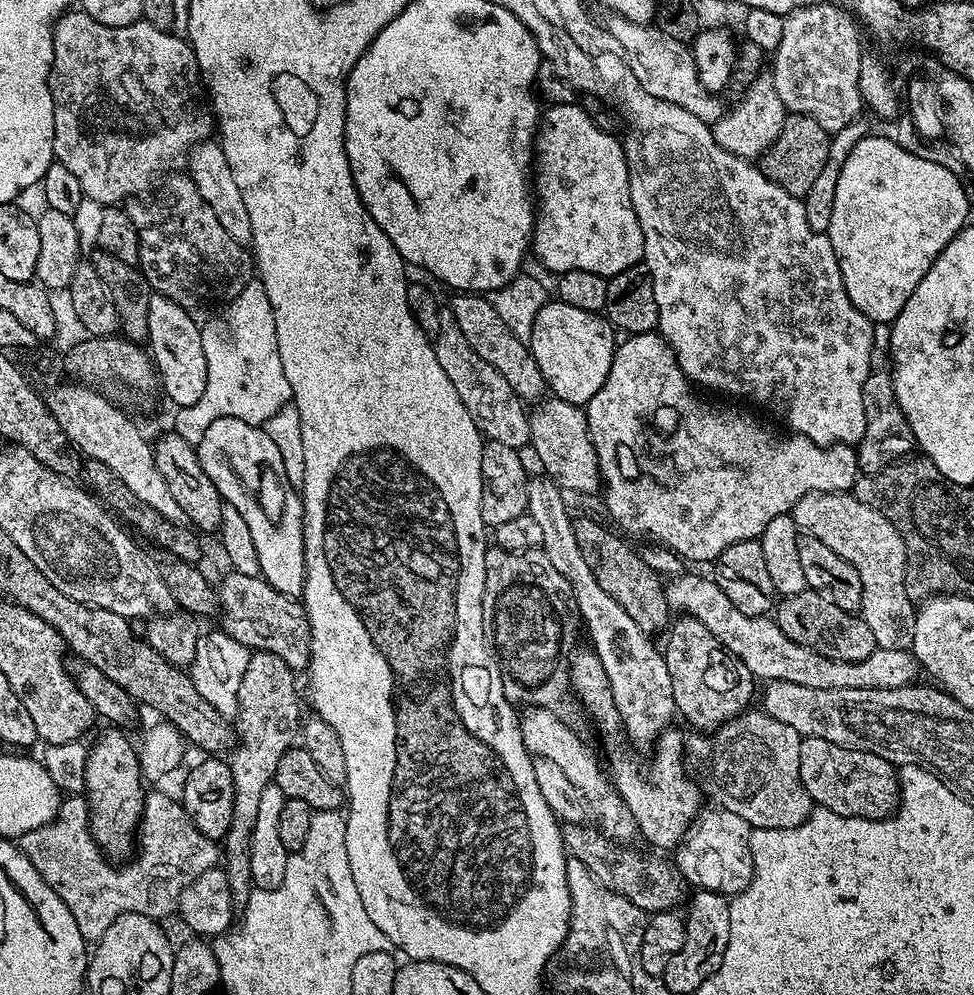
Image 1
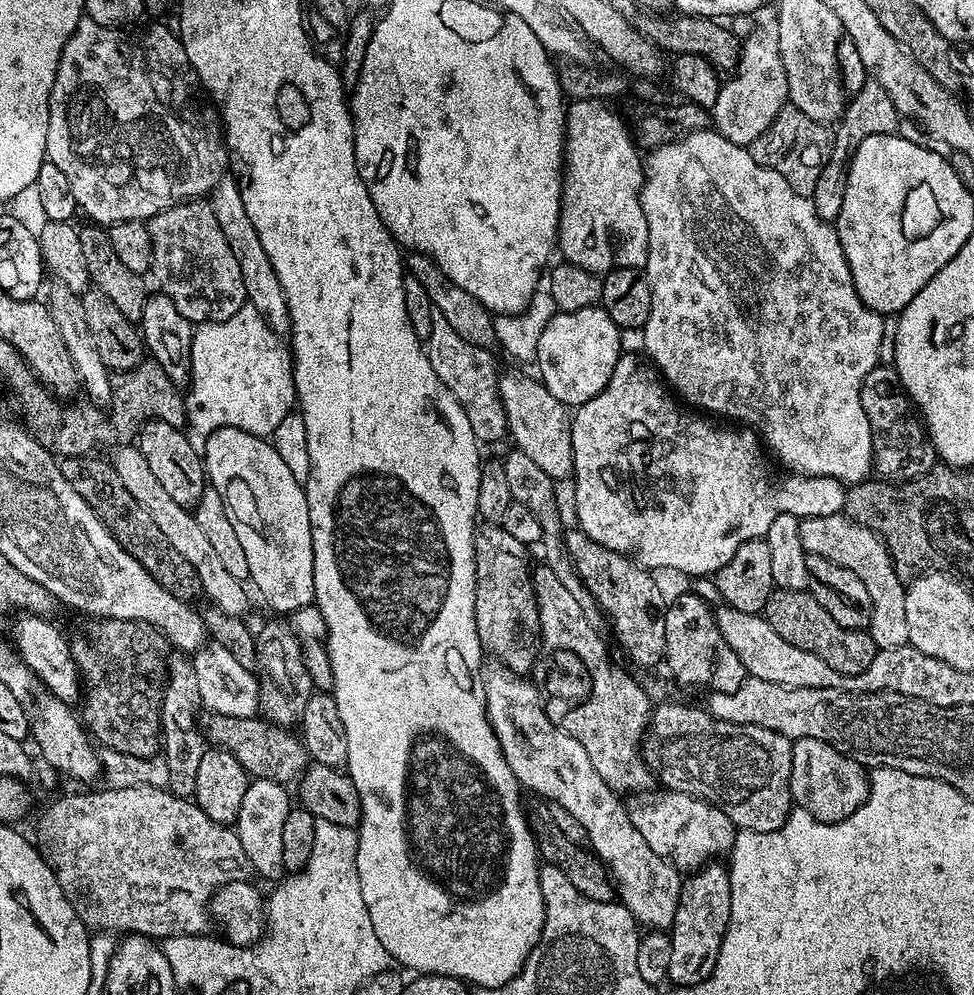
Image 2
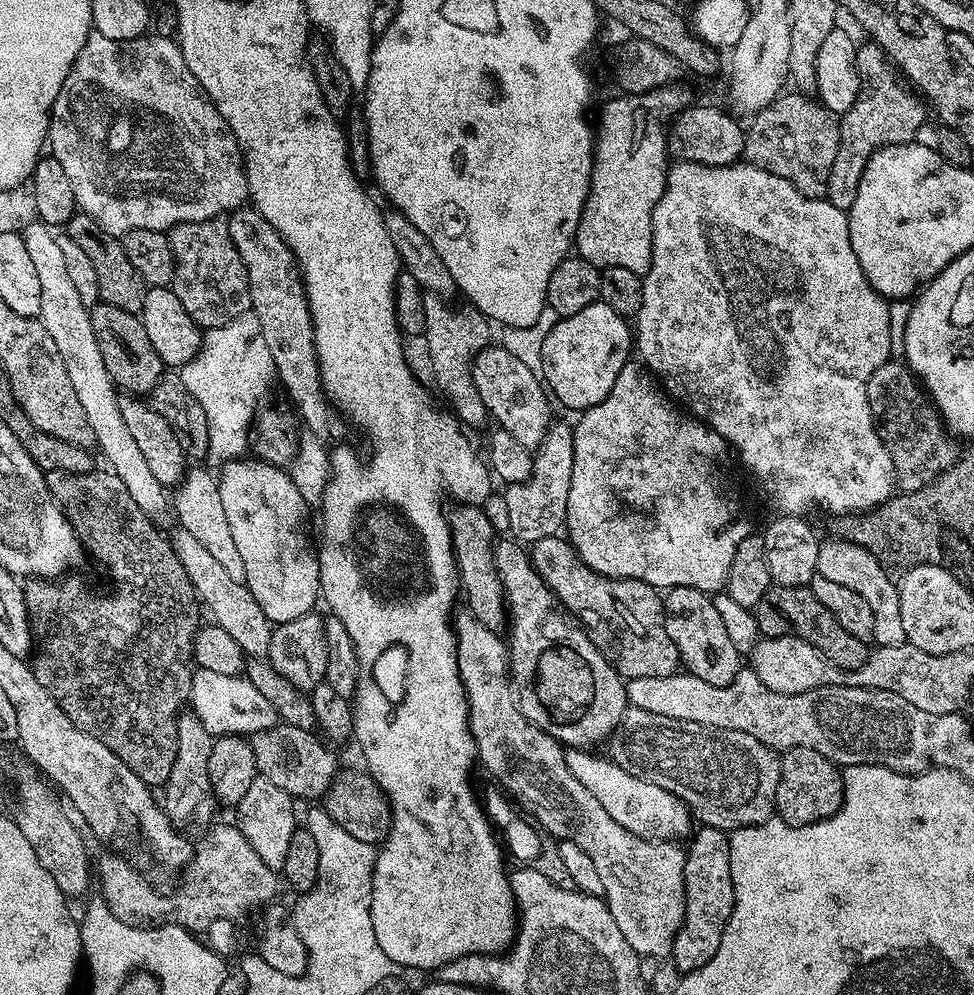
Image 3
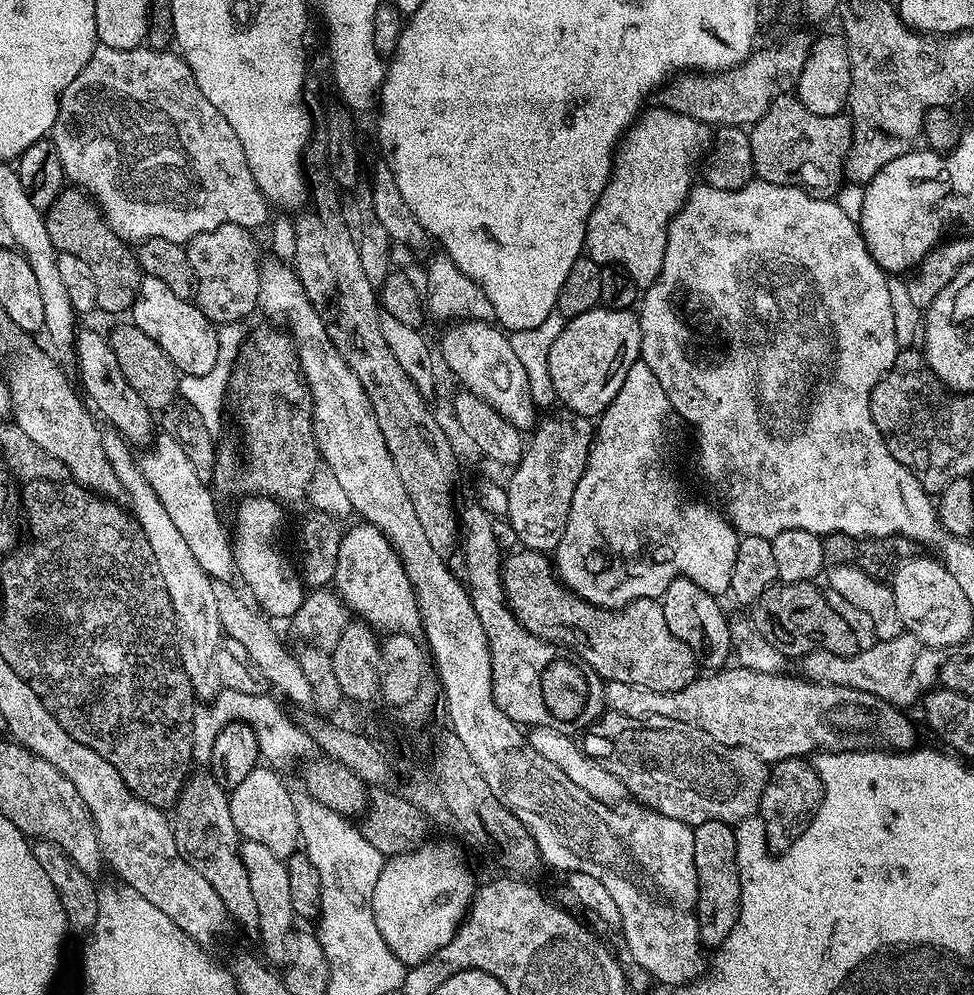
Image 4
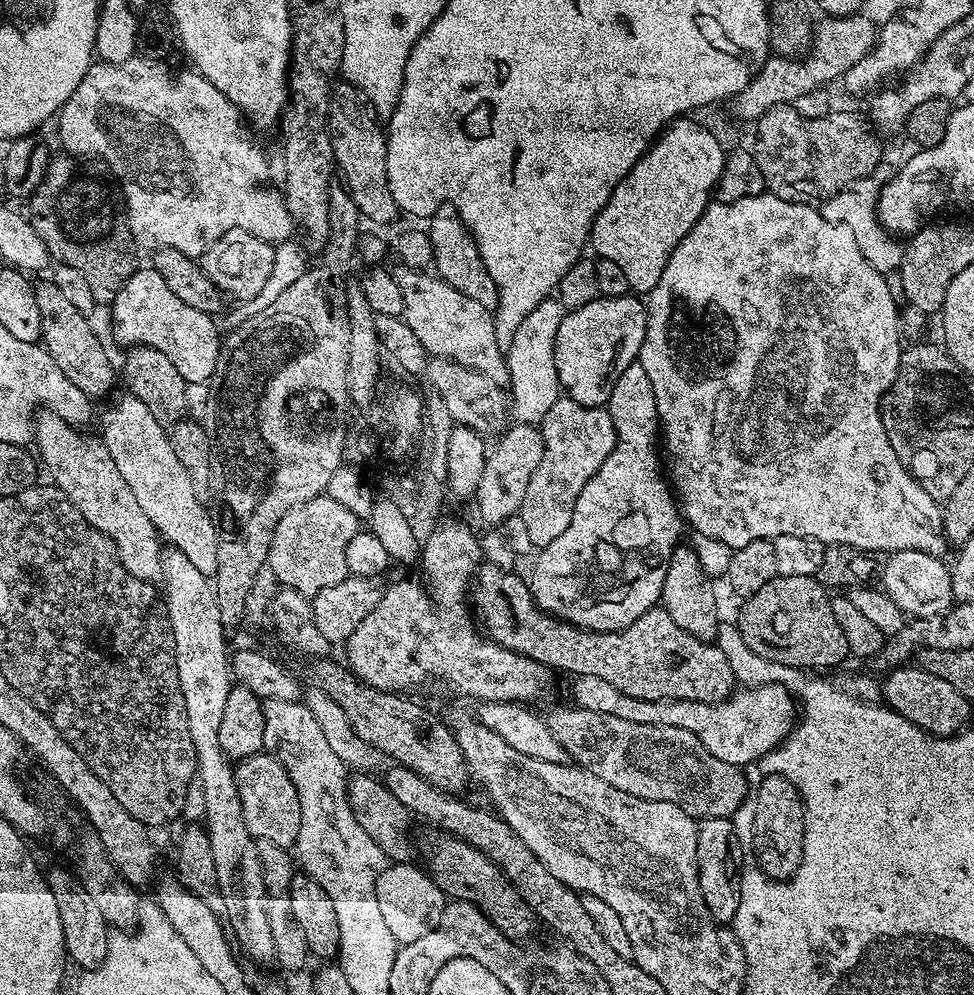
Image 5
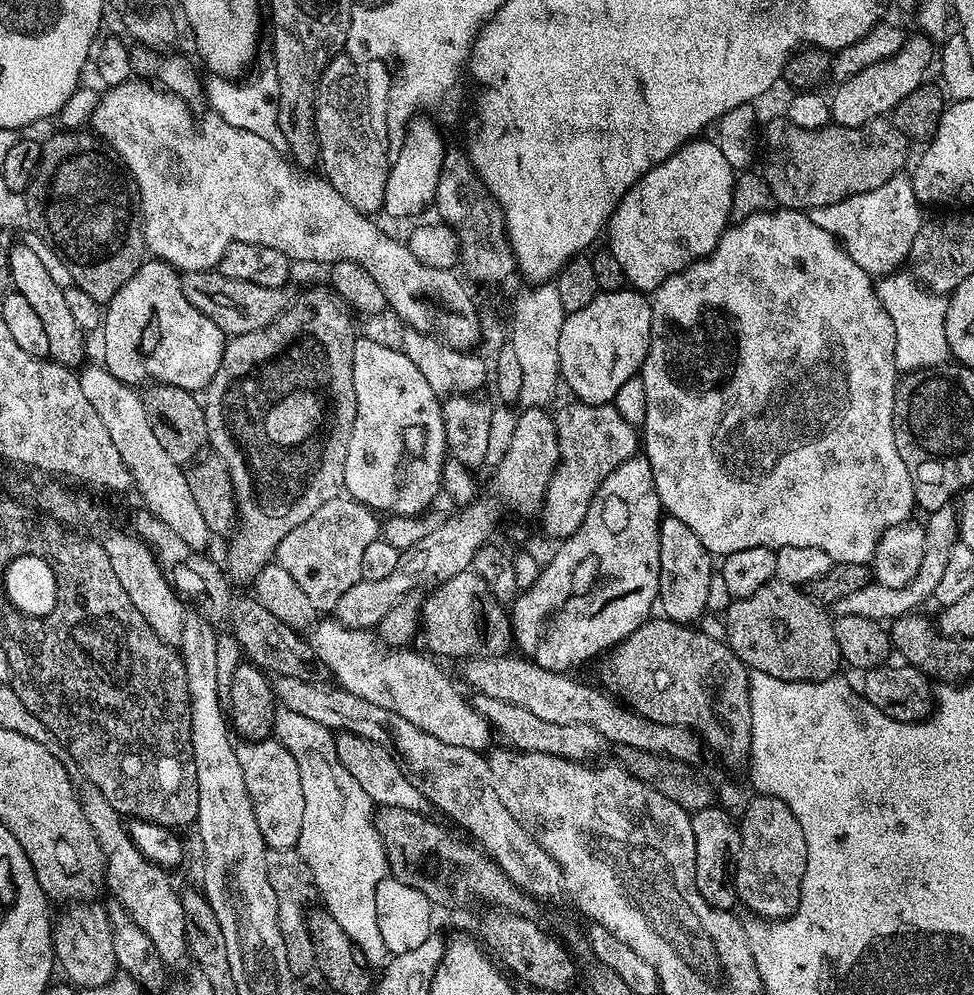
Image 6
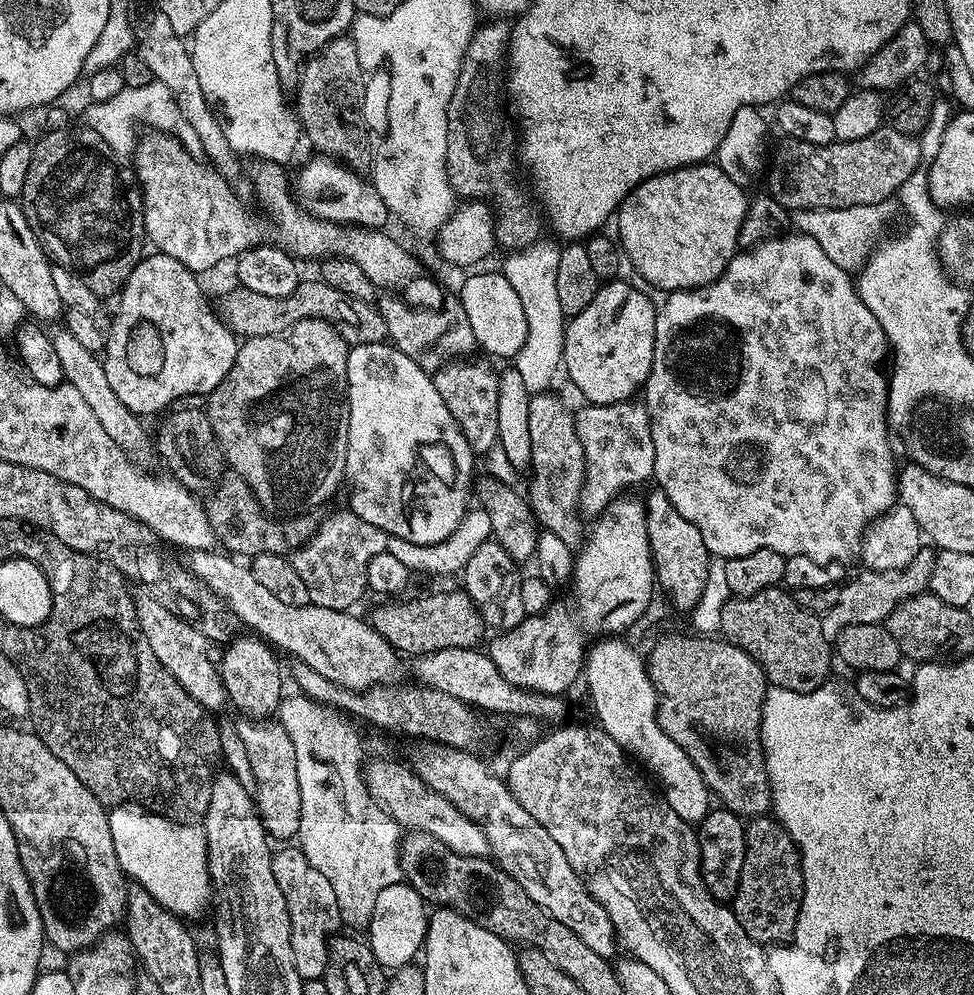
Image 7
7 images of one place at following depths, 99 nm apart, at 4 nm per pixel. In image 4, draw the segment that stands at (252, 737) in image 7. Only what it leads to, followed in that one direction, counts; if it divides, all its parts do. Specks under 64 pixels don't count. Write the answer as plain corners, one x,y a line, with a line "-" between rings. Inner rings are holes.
258,766
250,770
250,774
246,774
246,779
238,782
236,788
231,789
228,798
230,818
234,818
234,826
244,840
259,842
279,860
287,861
288,857
298,851
302,841
298,830
296,801
276,771
272,766

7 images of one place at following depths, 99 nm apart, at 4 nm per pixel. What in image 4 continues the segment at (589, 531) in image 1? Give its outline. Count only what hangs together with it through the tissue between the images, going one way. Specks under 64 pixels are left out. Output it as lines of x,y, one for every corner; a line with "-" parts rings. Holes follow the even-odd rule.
521,547
519,551
512,552
509,556
507,553
503,557
500,581
504,584
504,599
508,601
509,608
529,632
549,642
573,640
574,643
580,644
574,648
575,655
589,664
605,682
630,682
634,686
646,686
646,690
673,692
682,690
682,686
697,679
696,656
686,642
670,634
670,626
666,626
666,614
662,614
659,599
635,600
618,609
599,608
572,595
567,588
558,583
553,561
545,553
525,547

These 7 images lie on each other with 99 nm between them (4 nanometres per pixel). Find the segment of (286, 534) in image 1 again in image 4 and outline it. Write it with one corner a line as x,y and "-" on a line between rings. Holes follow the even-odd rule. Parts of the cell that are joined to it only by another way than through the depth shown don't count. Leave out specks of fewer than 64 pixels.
250,496
237,504
240,505
236,508
234,551
239,579
244,579
245,586
252,591
251,599
259,611
277,621
287,621
298,610
298,606
302,606
306,585
297,565
292,565
284,557
283,550
276,545
276,539
280,536
280,523
284,520
284,512
280,509
283,507
266,496

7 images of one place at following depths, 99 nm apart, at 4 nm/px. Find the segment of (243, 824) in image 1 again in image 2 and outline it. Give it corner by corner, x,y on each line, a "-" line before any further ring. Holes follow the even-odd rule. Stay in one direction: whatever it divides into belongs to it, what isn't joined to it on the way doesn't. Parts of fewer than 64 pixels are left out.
272,618
268,625
261,632
255,633
256,638
256,666
258,673
258,683
260,686
260,712
263,719
269,724
279,724
281,726
299,725
302,714
306,710
306,702
314,695
312,686
312,675
304,661
302,654
302,644
296,635
292,633
291,627
287,623
282,624
281,619

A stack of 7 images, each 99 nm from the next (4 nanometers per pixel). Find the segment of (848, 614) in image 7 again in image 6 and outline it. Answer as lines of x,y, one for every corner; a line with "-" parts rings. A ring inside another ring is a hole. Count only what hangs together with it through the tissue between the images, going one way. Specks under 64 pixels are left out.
945,506
927,513
923,521
926,546
922,550
922,566
918,566
918,574
904,588
882,586
875,582
864,584
861,588
852,588
845,596
837,598
830,604
831,611
836,616
858,614
858,618
870,618
881,622
897,620
917,611
927,600
931,601
938,590
938,581
946,571
946,562
950,558
950,550
958,543
958,512
955,507
-
928,519
928,520
927,520

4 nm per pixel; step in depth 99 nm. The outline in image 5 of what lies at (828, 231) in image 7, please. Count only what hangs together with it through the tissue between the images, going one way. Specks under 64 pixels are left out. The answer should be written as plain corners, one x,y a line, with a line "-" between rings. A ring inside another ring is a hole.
907,136
900,139
885,147
878,166
870,174
850,182
845,190
840,190
838,194
832,195
830,199
824,200
819,205
820,213
824,218
846,225
853,231
862,256
884,275
899,269
903,256
903,245
892,237
891,233
884,230
876,216
877,200
881,196
881,190
896,176
898,169
913,158
913,151
910,151
913,147
912,140

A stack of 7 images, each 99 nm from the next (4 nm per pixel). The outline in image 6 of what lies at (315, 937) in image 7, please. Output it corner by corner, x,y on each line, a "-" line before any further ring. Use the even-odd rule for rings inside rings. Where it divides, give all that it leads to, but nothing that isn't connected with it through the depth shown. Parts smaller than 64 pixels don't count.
269,848
266,854
266,874
270,878
270,886
274,886
274,896
278,898
278,922
282,930
282,942
286,942
286,962
290,966
293,977
301,978
315,969
314,942
310,942
310,930
306,919
304,903
308,895
314,892
312,875
300,853
295,850

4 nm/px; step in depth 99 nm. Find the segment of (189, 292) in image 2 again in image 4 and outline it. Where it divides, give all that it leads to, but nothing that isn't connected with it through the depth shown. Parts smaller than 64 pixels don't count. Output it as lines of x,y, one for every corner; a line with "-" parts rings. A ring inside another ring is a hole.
223,224
218,230
210,230
206,234
198,234
188,241
186,249
190,270
195,276
194,303
200,307
202,314
213,324
238,324
247,321
247,316
257,311
258,290
260,289
260,264
252,251
256,244
252,241
253,233
237,224

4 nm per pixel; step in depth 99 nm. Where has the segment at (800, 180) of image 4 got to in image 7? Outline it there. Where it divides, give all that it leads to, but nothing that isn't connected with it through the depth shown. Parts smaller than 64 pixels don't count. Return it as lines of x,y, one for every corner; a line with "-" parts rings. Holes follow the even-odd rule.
882,126
874,130
874,134
866,134
866,138
853,140
836,140
828,145
812,145
810,142
781,139
781,144
775,145
766,168
768,180
767,195
773,196
783,208
842,208
850,206
866,206
872,203
882,203
895,197
900,188
921,167
920,144
916,136
908,136
893,128

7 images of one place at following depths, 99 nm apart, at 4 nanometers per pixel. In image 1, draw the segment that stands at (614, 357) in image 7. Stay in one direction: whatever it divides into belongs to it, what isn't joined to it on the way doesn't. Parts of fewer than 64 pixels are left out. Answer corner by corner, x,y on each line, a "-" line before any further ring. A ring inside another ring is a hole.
552,298
538,310
538,318
534,318
530,347
547,391
562,402
587,406
590,398
602,390
606,374
610,374
617,343
617,333
603,315
578,310
578,306

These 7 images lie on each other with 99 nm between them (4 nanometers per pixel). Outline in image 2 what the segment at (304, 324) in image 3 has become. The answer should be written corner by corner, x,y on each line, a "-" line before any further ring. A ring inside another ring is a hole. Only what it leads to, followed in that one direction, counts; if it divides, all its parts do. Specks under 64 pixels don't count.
235,182
221,183
212,189
210,203
214,210
214,218
218,218
218,226
222,226
222,234
226,234
226,242
234,258
238,258
238,267
242,269
242,282
246,286
248,295
247,303
253,304
264,315
264,320
277,336
287,337
290,325
286,294
282,294
282,282
278,282
278,274
274,274
274,266
270,266
270,258
266,258
266,250
262,250
258,230
254,230
254,222
250,222
250,217
246,214
246,205
242,203
240,185

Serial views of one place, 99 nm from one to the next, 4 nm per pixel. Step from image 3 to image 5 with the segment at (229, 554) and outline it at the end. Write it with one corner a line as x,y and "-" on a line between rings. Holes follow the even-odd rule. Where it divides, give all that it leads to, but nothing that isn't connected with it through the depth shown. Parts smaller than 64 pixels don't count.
124,394
121,400
116,400
104,413
99,413
98,424
100,420
100,432
99,435
104,441
106,450
110,450
110,458
114,458
114,466
118,466
118,470
122,473
122,478
126,478
126,483
129,484
131,492
134,494
134,499
138,501
138,506
142,506
142,511
146,514
146,518
150,518
150,522
154,522
157,532
171,547
182,550
182,554
186,554
186,558
190,558
190,563
196,567
202,573
202,575
209,578
215,577
218,570
218,538
216,537
216,529
218,527
217,521
208,517
208,512
205,505
194,494
194,486
190,486
190,474
186,474
185,468
182,467
182,462
178,462
178,457
174,454
174,446
170,446
168,441
168,432
165,425
158,422
158,418
154,418
154,414
150,414
150,410
146,410
145,404
138,399
137,396
131,394

